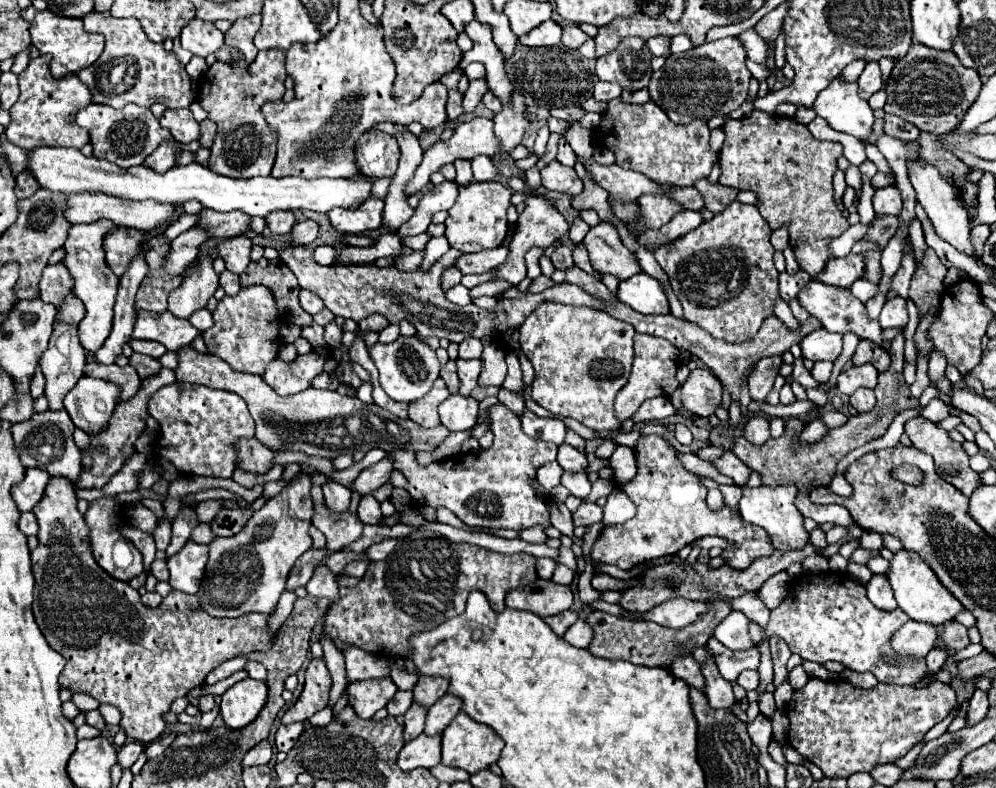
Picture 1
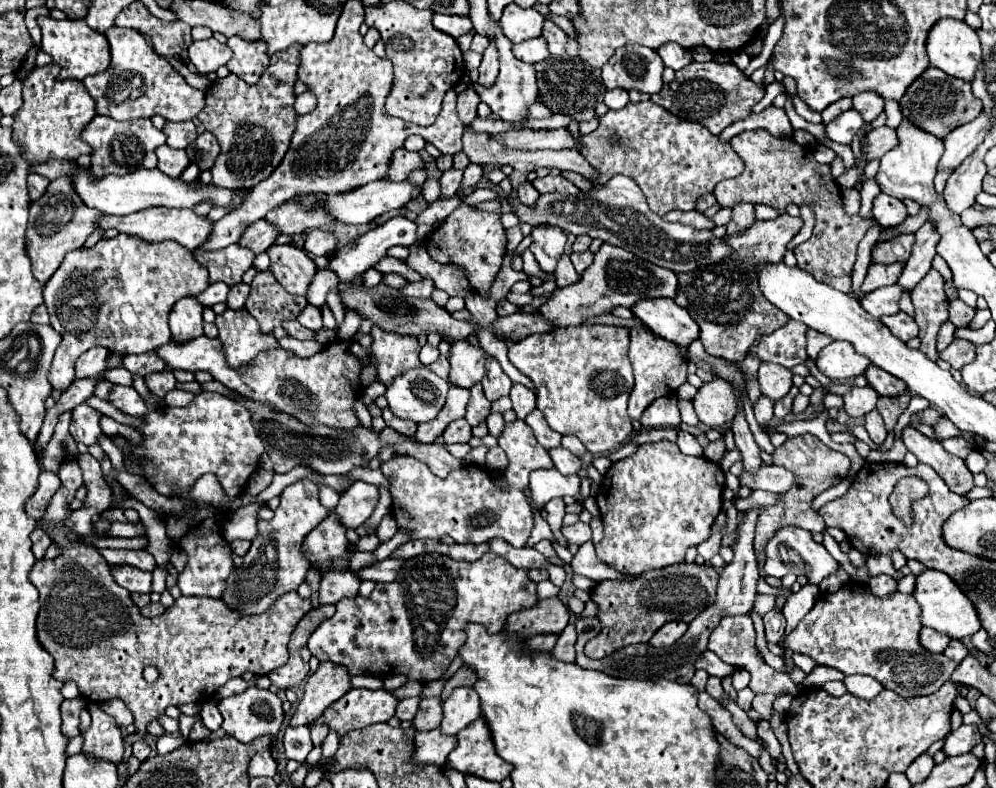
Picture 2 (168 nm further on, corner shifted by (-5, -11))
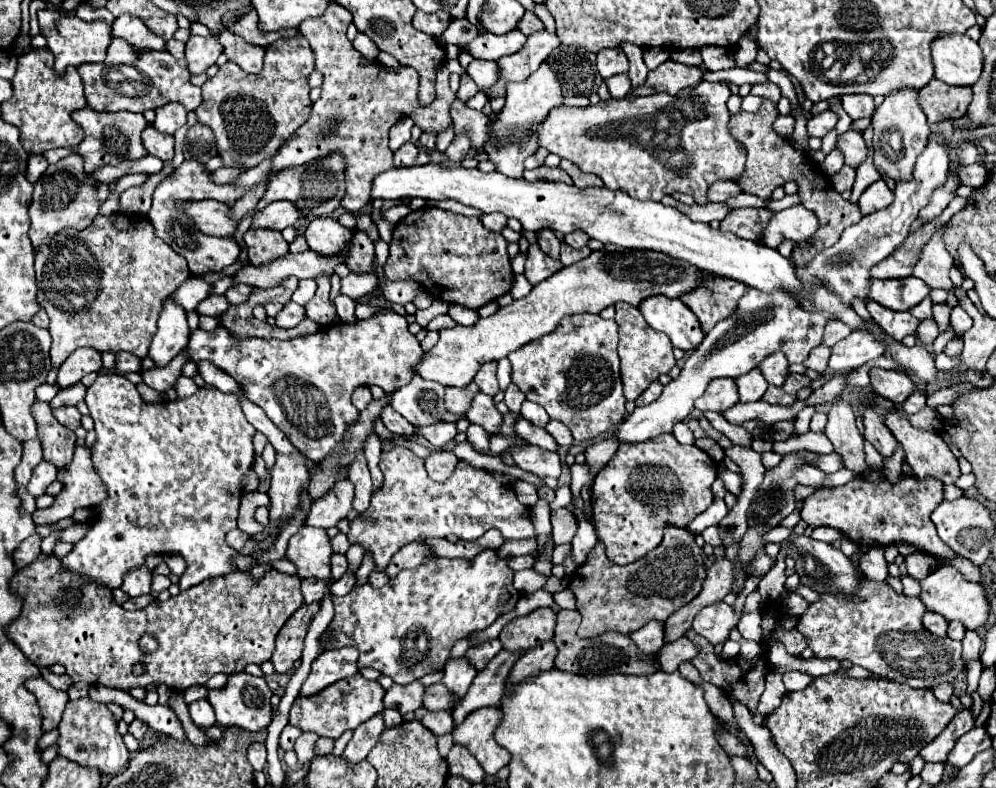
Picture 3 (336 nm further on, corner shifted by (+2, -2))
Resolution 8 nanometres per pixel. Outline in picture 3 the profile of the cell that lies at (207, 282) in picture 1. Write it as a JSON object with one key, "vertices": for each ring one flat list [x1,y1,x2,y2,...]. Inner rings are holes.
{"vertices":[[164,300,164,310,158,318,158,330,150,344,150,358,158,368,170,364,170,360,188,344,190,330,186,322,186,312,172,300]]}

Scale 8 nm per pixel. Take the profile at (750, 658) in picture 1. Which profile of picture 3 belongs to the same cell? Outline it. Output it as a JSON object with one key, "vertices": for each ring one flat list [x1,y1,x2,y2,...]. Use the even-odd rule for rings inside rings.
{"vertices":[[680,638,676,642,664,644,662,650,656,654,656,666,660,666,662,672,676,672,680,662,686,662,688,658,696,656,696,646,688,638]]}

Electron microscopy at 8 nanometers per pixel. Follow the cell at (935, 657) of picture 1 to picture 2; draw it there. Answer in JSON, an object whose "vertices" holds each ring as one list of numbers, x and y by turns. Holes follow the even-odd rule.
{"vertices":[[953,639,953,641,949,643,949,647,943,651,943,655,947,655,949,659,955,659,957,663,961,663,967,653,969,653,969,649,967,649,961,641,955,641,955,639]]}

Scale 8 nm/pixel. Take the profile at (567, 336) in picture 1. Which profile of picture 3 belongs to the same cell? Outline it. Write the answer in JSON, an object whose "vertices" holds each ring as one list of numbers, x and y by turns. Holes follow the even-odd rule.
{"vertices":[[596,314,562,318,552,334,508,354,512,362,512,382,528,400,540,404,550,418,560,420,576,442,588,442,616,428,626,414,616,346,618,328,614,320,604,320]]}

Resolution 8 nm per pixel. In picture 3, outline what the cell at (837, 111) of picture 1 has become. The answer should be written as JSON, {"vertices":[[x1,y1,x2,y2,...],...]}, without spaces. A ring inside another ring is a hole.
{"vertices":[[826,110,822,114,816,114,808,120,806,128,808,128,808,136,816,136,816,138,824,138,826,132,830,132,838,122,838,116,832,110]]}

